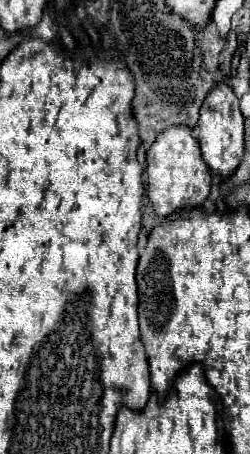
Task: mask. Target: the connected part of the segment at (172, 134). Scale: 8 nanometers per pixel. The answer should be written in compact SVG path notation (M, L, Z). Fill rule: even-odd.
M186 127L166 129L146 153L146 197L158 217L168 217L182 209L198 209L210 195L210 169L202 161L198 141Z

